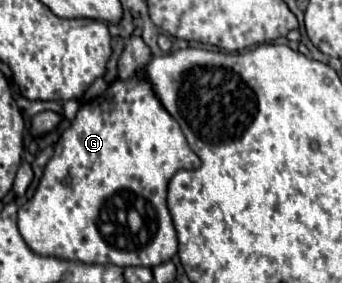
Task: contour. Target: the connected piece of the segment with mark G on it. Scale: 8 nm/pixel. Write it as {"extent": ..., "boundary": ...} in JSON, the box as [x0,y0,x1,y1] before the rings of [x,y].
{"extent":[19,71,201,267],"boundary":[[[137,71],[127,81],[115,79],[101,97],[85,103],[79,109],[79,113],[77,113],[75,121],[71,123],[71,127],[61,135],[59,143],[55,145],[55,153],[53,153],[53,157],[49,159],[49,163],[47,163],[47,167],[43,171],[43,177],[39,181],[39,187],[37,187],[37,191],[33,195],[33,199],[29,199],[19,209],[19,231],[21,231],[23,239],[27,241],[27,245],[37,255],[43,255],[43,257],[53,255],[53,257],[83,261],[83,263],[113,263],[113,265],[119,265],[119,267],[127,267],[127,265],[155,267],[155,265],[161,265],[161,263],[169,261],[177,253],[177,233],[175,233],[175,227],[173,227],[173,221],[171,221],[171,215],[169,215],[169,209],[167,209],[167,199],[165,199],[167,197],[167,183],[179,169],[197,169],[199,165],[201,165],[199,157],[191,151],[179,123],[161,105],[161,101],[155,95],[153,85],[147,79],[145,71]]]}

